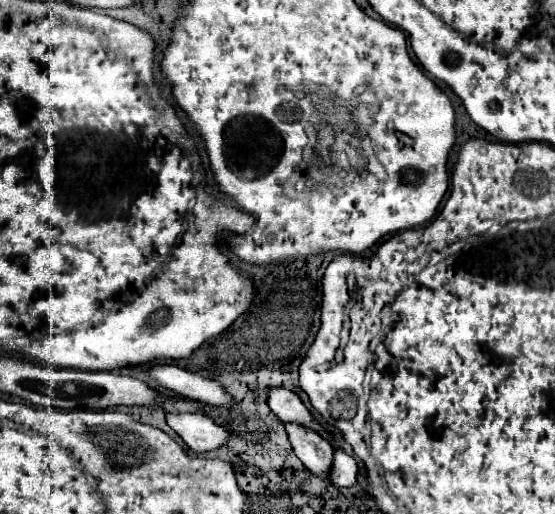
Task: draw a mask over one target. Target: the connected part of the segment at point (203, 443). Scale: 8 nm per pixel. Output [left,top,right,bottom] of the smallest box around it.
[166,413,230,453]

